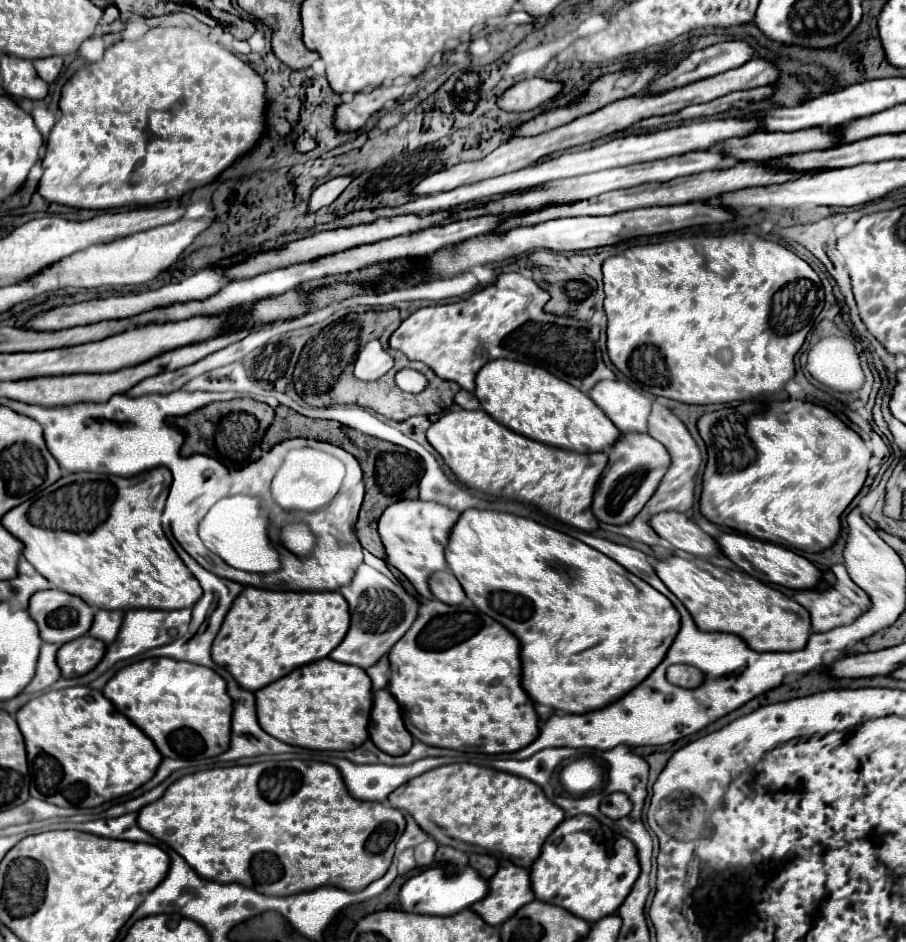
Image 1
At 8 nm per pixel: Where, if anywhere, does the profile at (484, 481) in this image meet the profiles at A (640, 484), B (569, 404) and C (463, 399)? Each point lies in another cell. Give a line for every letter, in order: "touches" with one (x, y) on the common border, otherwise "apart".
A: touches (596, 487)
B: touches (535, 440)
C: touches (471, 409)

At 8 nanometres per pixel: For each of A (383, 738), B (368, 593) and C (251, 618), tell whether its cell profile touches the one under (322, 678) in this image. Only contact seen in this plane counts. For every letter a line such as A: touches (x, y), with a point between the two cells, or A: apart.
A: touches (369, 714)
B: touches (345, 663)
C: touches (289, 672)

